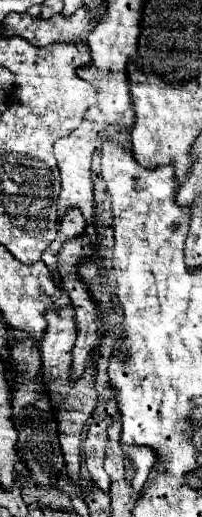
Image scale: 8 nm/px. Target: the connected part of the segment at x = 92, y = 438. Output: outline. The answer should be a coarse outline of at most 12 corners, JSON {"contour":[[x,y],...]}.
{"contour":[[111,416],[89,426],[85,462],[91,480],[107,492],[103,470]]}

